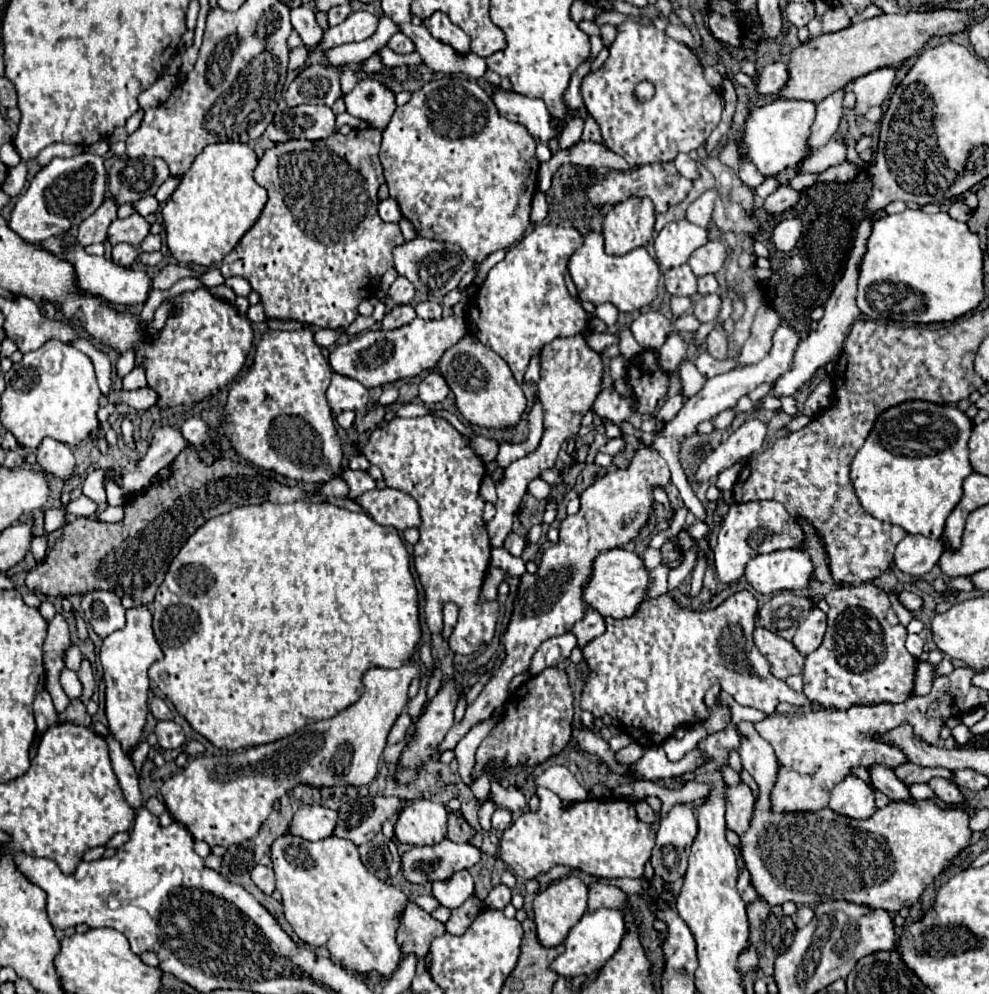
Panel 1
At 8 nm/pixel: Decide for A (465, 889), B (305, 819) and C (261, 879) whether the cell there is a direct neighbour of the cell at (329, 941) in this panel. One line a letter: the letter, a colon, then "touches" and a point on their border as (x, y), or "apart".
A: touches (435, 898)
B: touches (308, 840)
C: touches (274, 876)

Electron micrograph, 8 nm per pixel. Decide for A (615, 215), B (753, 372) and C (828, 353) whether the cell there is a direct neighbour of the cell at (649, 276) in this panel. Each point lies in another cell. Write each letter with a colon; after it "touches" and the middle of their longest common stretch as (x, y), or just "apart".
A: touches (614, 254)
B: apart
C: apart

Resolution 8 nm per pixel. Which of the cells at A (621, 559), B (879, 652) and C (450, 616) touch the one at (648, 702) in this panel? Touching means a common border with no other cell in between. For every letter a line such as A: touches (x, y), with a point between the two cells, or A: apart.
A: touches (626, 616)
B: touches (812, 700)
C: apart

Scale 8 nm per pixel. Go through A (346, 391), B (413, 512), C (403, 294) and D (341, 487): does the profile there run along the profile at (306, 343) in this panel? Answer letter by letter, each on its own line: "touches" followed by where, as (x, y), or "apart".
A: touches (326, 396)
B: touches (365, 491)
C: apart
D: touches (345, 482)

